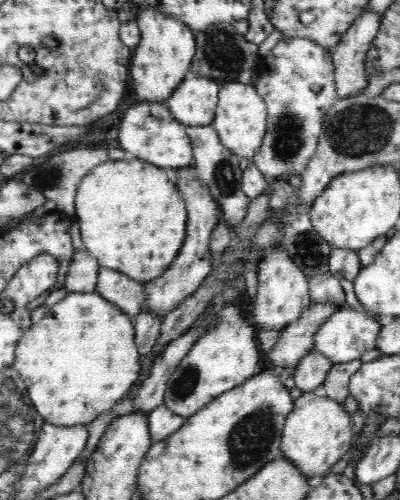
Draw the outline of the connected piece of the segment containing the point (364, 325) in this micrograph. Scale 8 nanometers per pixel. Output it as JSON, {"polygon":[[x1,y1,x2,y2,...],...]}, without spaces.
{"polygon":[[351,308,337,310,315,333,314,349,333,364,351,362,355,358,360,359,367,350,376,348,376,340,382,327,377,319,377,315,367,312,365,309,363,312]]}

